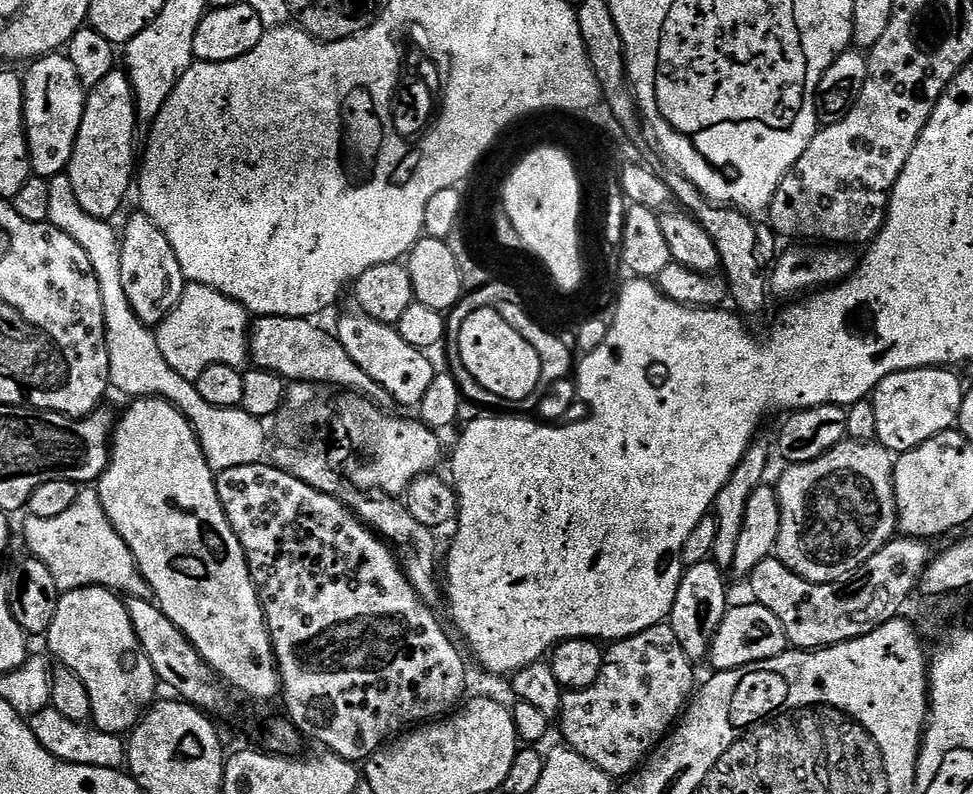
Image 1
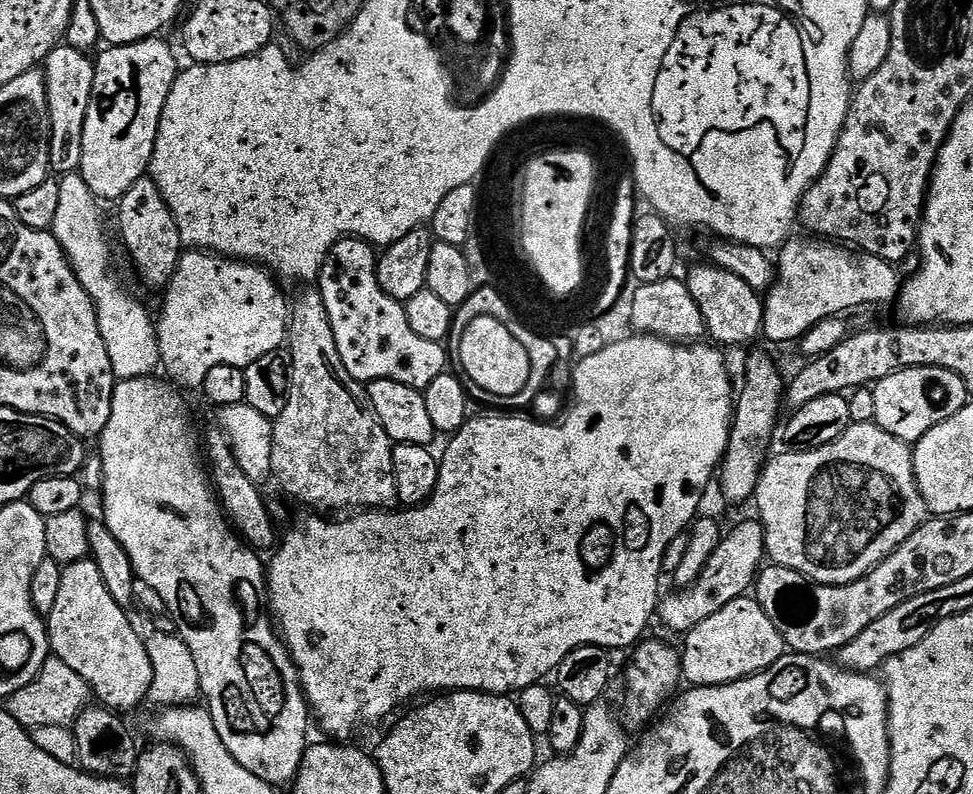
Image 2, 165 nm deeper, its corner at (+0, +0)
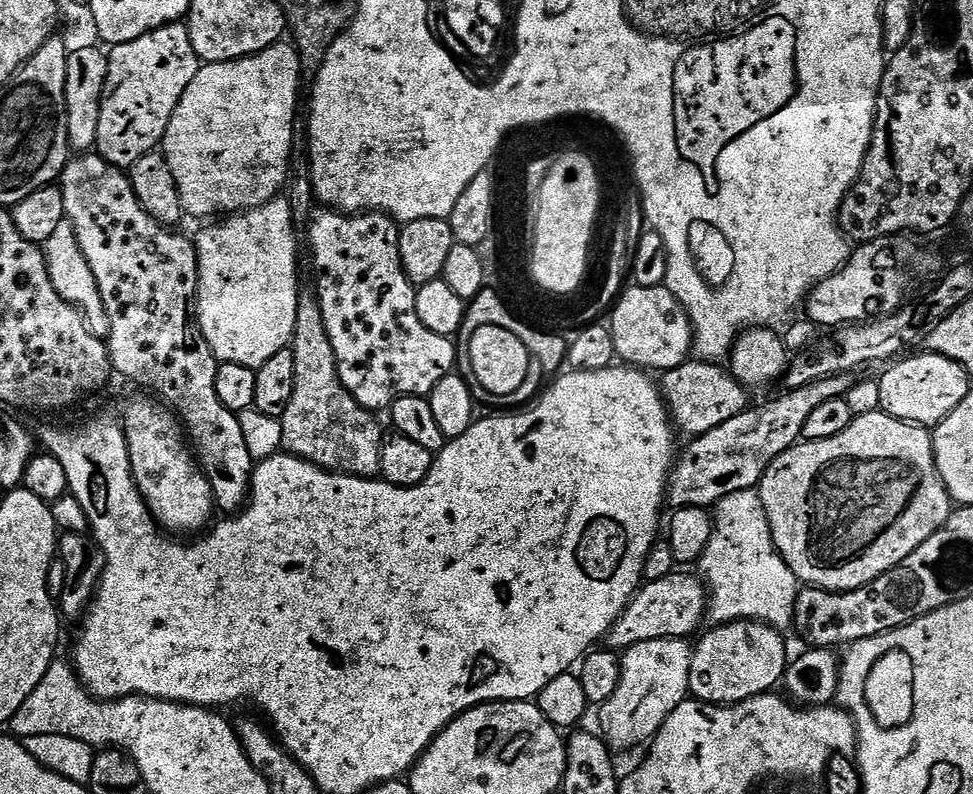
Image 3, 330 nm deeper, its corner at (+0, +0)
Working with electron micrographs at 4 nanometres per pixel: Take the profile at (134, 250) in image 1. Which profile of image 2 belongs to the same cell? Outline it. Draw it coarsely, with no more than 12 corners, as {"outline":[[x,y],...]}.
{"outline":[[160,185],[118,201],[124,248],[148,288],[167,289],[185,251]]}

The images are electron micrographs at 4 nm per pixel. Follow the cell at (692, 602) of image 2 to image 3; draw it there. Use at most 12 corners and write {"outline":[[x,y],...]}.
{"outline":[[691,571],[647,581],[606,637],[638,642],[691,637],[708,593]]}

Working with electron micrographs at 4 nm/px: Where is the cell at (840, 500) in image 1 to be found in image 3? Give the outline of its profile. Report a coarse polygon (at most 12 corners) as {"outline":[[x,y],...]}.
{"outline":[[883,410],[760,479],[801,585],[849,592],[954,511],[932,432]]}

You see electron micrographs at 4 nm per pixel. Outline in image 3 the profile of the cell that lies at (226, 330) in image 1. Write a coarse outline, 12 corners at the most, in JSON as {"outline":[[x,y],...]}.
{"outline":[[281,194],[194,236],[194,319],[220,364],[292,343],[302,287]]}

